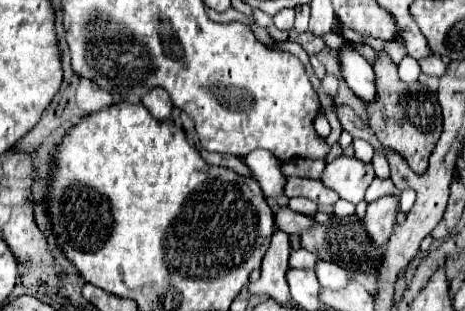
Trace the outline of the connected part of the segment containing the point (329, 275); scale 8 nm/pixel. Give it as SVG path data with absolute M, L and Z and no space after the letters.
M317 261L315 273L317 273L321 287L327 287L327 289L343 289L343 287L347 287L347 283L351 279L345 269L341 269L335 263L327 263L327 261Z

